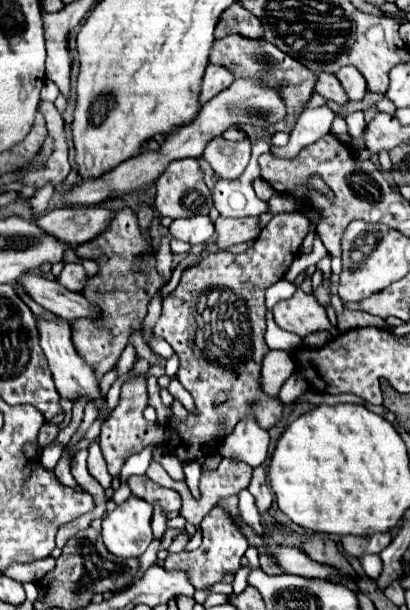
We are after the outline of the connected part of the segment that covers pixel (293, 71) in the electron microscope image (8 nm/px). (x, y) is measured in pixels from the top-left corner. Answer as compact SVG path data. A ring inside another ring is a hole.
M230 34L230 36L222 38L222 40L214 40L214 46L210 50L210 62L226 66L236 78L246 78L246 76L260 78L268 86L278 86L278 90L284 88L284 98L286 98L286 106L288 106L288 118L284 118L282 122L278 122L278 124L274 124L270 128L242 126L252 144L256 142L256 138L268 138L268 136L272 136L276 130L290 132L294 128L300 112L304 110L306 102L310 100L310 96L314 92L314 86L316 86L316 80L318 80L316 72L308 70L302 62L298 62L298 60L290 58L288 54L284 54L274 44L270 44L266 40L248 40L248 38L238 36L238 34Z

